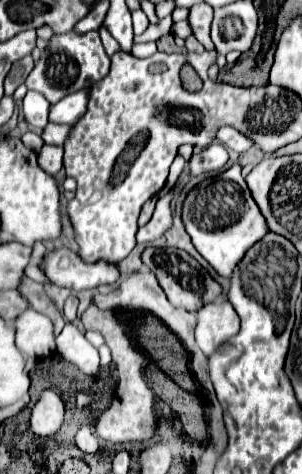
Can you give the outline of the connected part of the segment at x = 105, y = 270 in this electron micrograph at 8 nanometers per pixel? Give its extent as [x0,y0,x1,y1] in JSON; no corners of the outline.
[41,248,119,292]

